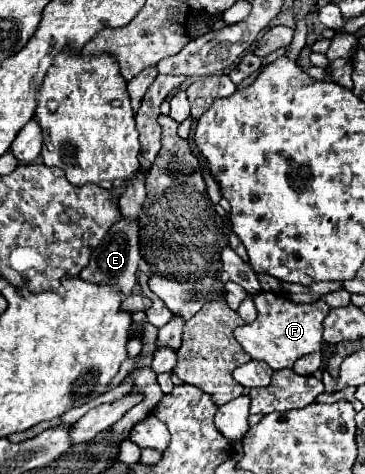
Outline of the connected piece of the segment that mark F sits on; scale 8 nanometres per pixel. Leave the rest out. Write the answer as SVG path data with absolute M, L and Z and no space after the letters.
M265 291L259 295L253 295L253 301L259 311L257 319L235 331L235 339L253 359L265 361L273 371L279 371L285 367L293 367L295 361L303 355L321 351L321 345L323 345L321 323L331 309L327 303L317 301L309 305L297 305L281 293L265 293Z

